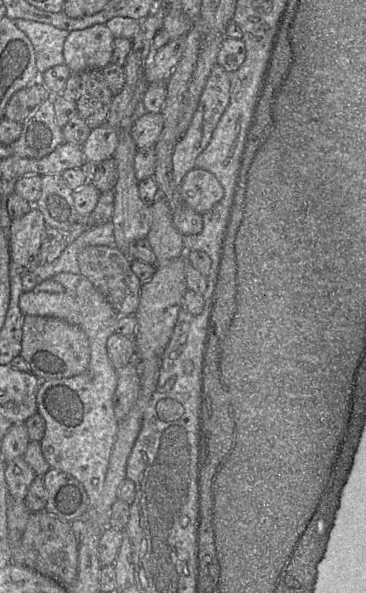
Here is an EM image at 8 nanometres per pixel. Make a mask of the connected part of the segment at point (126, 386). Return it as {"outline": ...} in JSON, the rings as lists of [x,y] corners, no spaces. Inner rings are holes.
{"outline":[[[134,359],[117,370],[117,388],[113,397],[113,408],[116,419],[120,422],[127,417],[136,403],[140,389],[138,362]]]}

